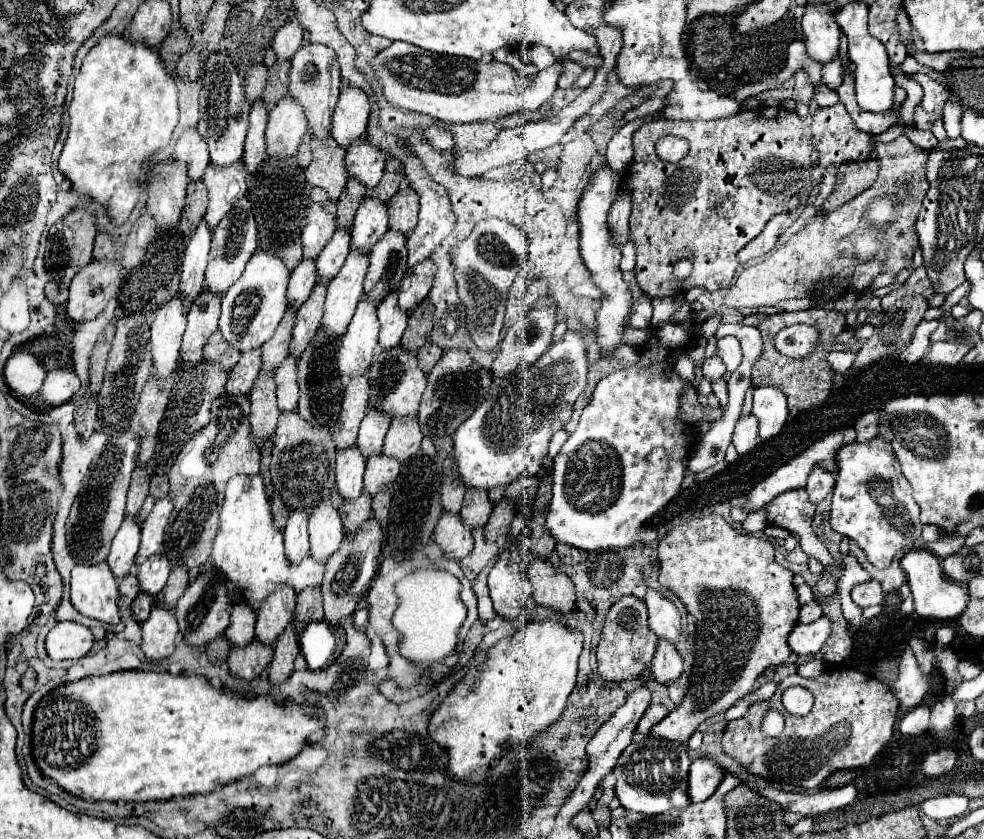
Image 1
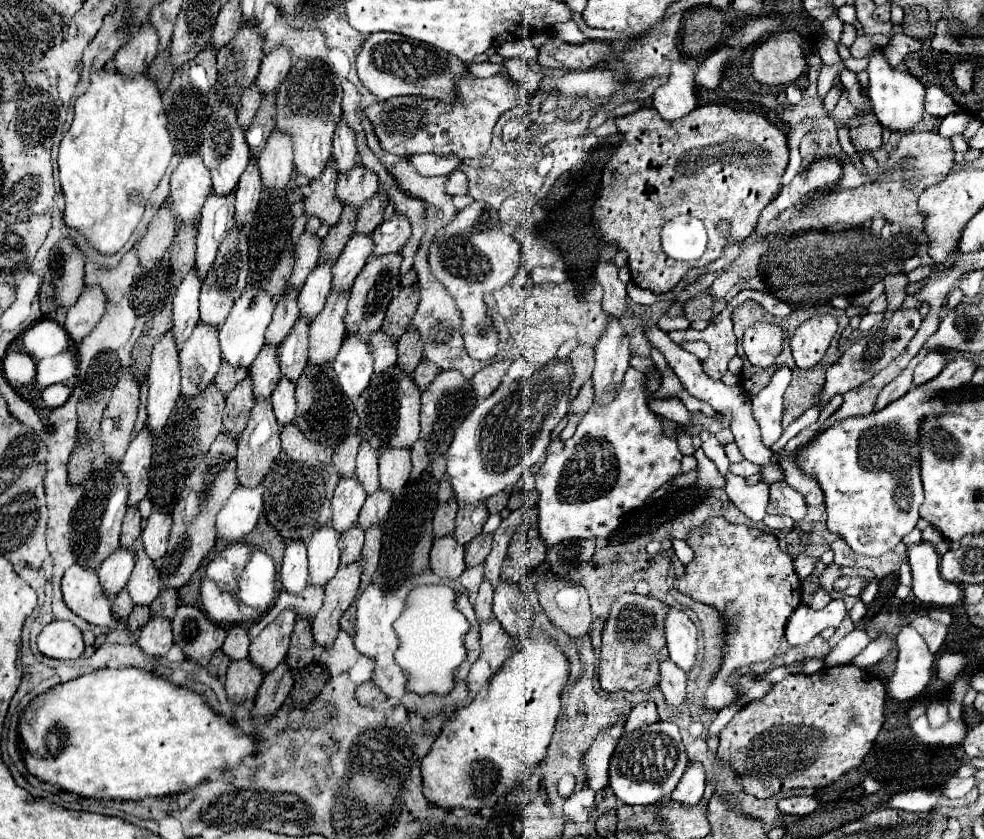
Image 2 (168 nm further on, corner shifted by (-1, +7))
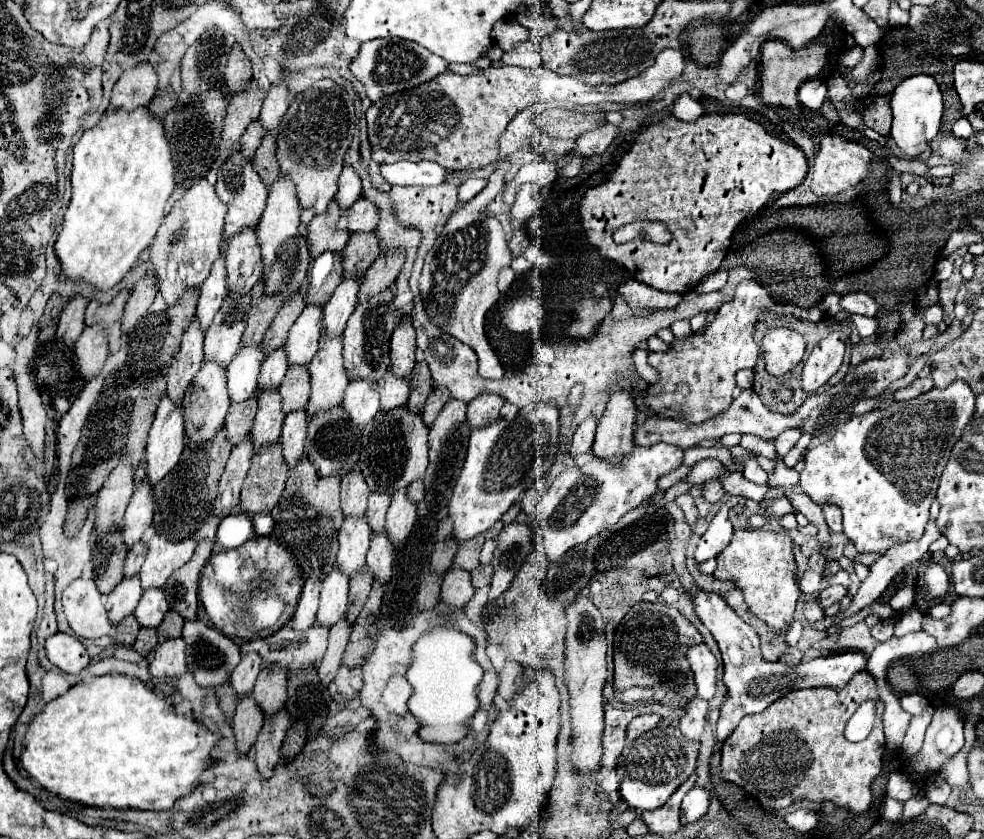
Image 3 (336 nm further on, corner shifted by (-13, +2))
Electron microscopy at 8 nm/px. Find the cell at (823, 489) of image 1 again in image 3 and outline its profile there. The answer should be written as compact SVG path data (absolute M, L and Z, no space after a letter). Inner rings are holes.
M824 505L822 507L824 511L824 517L828 521L828 527L832 533L842 533L842 513L838 507L832 507L832 505Z

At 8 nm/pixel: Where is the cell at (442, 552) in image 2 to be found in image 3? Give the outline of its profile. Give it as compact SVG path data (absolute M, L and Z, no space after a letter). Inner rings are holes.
M452 567L442 583L442 601L452 607L466 607L472 595L474 587L470 583L470 573Z

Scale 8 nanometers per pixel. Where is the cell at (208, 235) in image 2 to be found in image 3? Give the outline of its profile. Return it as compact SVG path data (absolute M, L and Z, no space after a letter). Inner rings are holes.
M220 257L214 267L210 277L204 281L202 289L200 289L200 297L198 297L198 305L196 305L196 319L200 323L200 329L206 331L214 319L214 315L218 313L224 295L226 295L226 281L224 281L224 257Z

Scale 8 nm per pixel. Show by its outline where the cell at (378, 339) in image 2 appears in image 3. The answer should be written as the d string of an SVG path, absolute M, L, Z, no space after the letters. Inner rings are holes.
M388 371L380 381L378 381L378 393L380 393L380 409L390 411L398 409L400 405L406 405L410 387L408 381L394 377L392 371Z

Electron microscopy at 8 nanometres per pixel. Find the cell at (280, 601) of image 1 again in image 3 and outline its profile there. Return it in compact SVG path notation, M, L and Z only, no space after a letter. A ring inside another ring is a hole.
M266 667L258 675L252 697L258 703L264 717L272 717L284 707L286 683L288 683L288 675L284 669L278 669L278 667Z

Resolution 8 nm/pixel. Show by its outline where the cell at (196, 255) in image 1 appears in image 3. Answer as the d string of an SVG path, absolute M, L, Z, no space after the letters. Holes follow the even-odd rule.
M194 319L182 337L182 347L176 353L176 359L172 361L172 365L168 369L166 389L168 389L168 397L176 405L182 405L182 399L184 399L184 393L188 391L188 385L192 385L196 373L200 371L202 355L204 355L202 341L204 341L204 333L200 331L200 327Z

